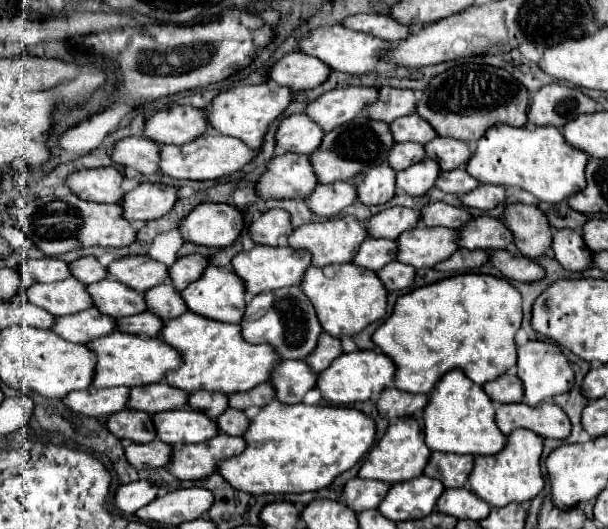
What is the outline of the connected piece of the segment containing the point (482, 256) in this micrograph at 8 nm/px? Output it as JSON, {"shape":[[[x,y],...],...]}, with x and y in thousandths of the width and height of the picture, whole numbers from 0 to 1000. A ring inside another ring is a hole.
{"shape":[[[753,471],[743,486],[737,486],[734,493],[720,497],[717,509],[740,509],[740,512],[773,512],[773,509],[786,509],[796,497],[806,493],[806,478],[803,474],[770,474],[770,471]]]}

